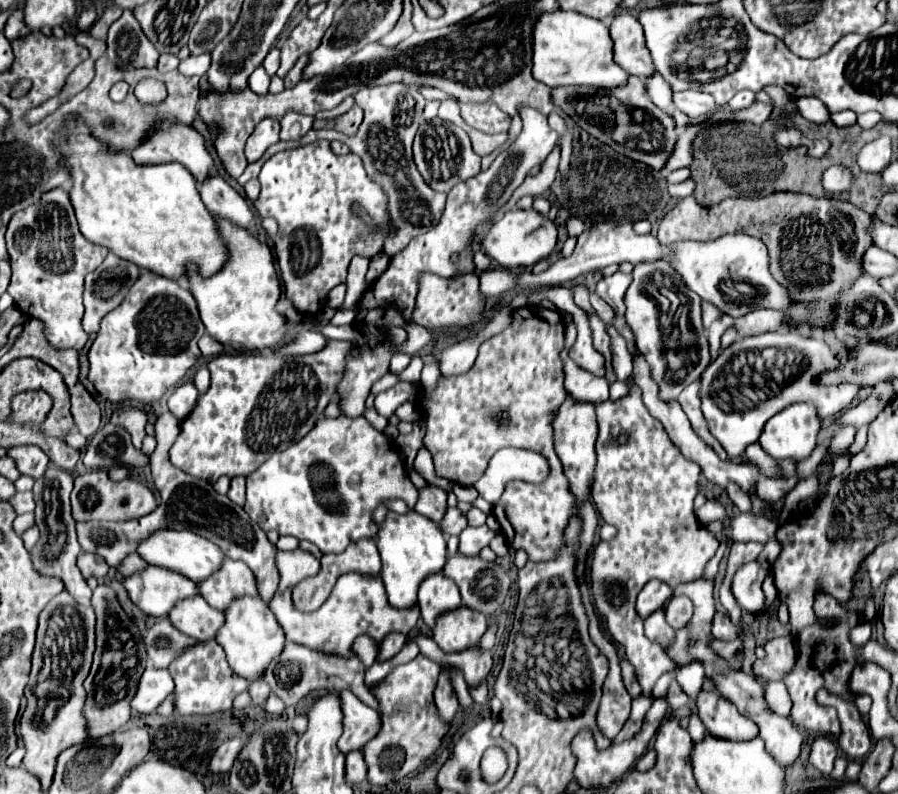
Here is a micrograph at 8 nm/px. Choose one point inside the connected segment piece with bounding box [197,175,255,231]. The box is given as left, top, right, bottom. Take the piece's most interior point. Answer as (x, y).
(219, 198)

